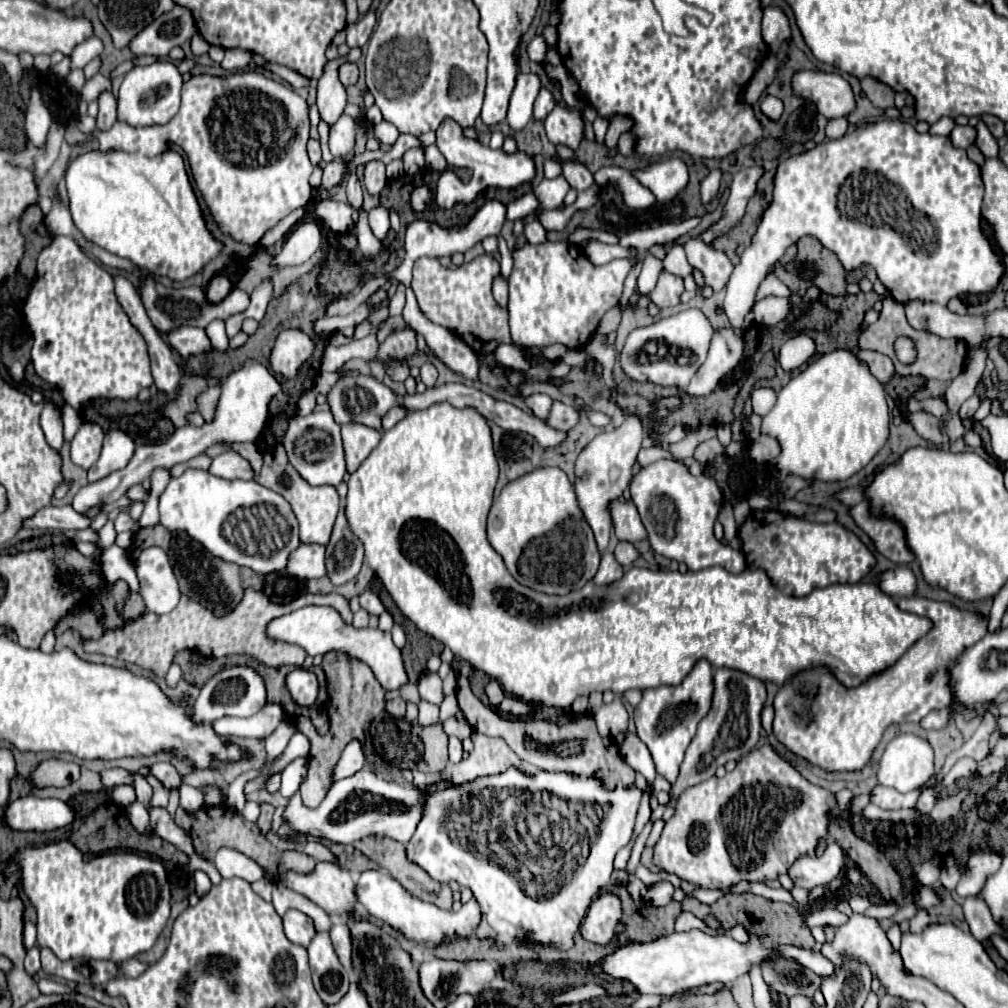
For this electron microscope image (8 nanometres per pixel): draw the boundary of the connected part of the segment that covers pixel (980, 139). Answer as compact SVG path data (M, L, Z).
M983 122L977 124L977 140L975 140L975 144L983 152L985 158L995 158L997 156L997 140L991 136L989 128Z

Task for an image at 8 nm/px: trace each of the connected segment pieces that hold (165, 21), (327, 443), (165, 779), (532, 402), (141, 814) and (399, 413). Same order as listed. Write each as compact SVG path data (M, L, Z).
M173 6L167 14L161 14L147 28L143 28L129 44L135 56L155 56L163 58L169 54L173 46L187 42L195 34L197 26L193 22L193 14L185 10L185 6Z
M311 412L309 416L295 416L289 422L289 430L283 436L283 446L287 450L289 462L295 470L313 486L331 484L337 486L345 476L345 454L339 434L339 424L331 412Z
M161 761L151 766L151 774L167 788L177 788L181 784L181 776L170 761Z
M529 394L523 402L525 402L525 406L527 406L537 418L545 420L547 414L549 414L549 408L551 408L551 402L553 402L553 400L551 400L547 394Z
M133 802L129 808L127 808L127 816L129 816L129 822L133 824L133 828L139 832L139 834L145 834L151 830L149 826L149 814L145 810L143 804L139 802Z
M395 404L391 410L389 410L389 414L383 418L383 428L385 430L389 430L389 428L393 428L405 414L407 414L409 410L405 410L405 406L401 406L401 404Z

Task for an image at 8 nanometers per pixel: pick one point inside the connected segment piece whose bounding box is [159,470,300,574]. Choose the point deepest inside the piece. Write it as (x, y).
(197, 503)

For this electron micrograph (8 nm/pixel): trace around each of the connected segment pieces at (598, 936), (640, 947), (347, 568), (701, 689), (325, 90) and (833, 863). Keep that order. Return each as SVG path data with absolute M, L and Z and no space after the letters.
M603 894L593 900L583 924L581 936L589 942L607 944L613 938L617 920L621 918L621 902L615 894Z
M689 930L689 932L657 938L655 942L647 942L647 944L631 942L629 946L615 950L615 954L605 956L599 964L613 978L629 980L641 994L671 996L675 992L697 988L711 982L731 984L737 978L747 974L749 964L759 966L771 954L771 950L777 950L783 956L797 960L801 966L813 970L819 976L829 976L833 972L833 964L819 954L819 948L821 944L817 944L813 950L785 946L785 944L763 944L755 936L751 936L749 944L739 944L729 936L711 936L701 930Z
M343 510L339 512L331 540L325 550L325 566L327 576L335 586L341 586L349 580L353 580L363 564L363 544L359 538L355 538L347 526Z
M699 660L693 670L685 676L685 680L677 686L659 686L643 692L643 700L635 708L635 726L637 736L647 744L657 774L661 774L671 784L679 774L679 766L683 762L685 750L695 736L697 724L709 712L713 694L713 668L707 660Z
M359 48L349 50L347 56L339 56L335 60L329 60L325 64L325 70L319 78L317 84L317 108L321 118L331 126L337 122L337 118L343 114L345 104L347 104L347 96L345 96L345 88L339 80L339 66L345 62L357 62L362 56Z
M829 840L829 846L821 856L803 856L799 858L791 870L789 876L795 880L797 886L803 888L815 888L833 882L841 868L845 866L845 852L843 848L835 842Z

